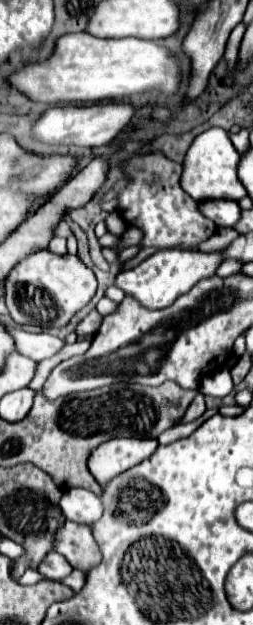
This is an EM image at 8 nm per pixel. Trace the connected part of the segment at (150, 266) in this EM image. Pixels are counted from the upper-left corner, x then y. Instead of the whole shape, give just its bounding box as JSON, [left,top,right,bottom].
[115,250,223,310]

